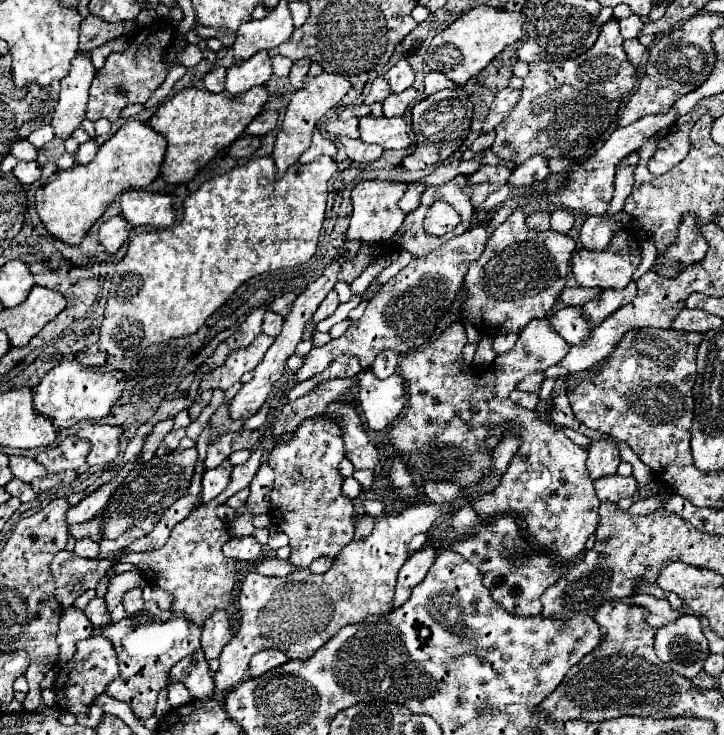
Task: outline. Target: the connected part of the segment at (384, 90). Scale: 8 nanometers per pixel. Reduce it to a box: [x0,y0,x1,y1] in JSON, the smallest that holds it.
[365,77,391,105]

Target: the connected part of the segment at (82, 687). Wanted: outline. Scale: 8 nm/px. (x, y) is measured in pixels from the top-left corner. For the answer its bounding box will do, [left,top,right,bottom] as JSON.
[55,637,119,715]

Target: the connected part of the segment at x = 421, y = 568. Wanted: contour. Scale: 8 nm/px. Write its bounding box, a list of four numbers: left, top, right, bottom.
[393,541,437,609]

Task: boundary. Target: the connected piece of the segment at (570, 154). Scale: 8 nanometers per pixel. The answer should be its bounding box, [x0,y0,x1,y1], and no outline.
[493,19,637,165]

